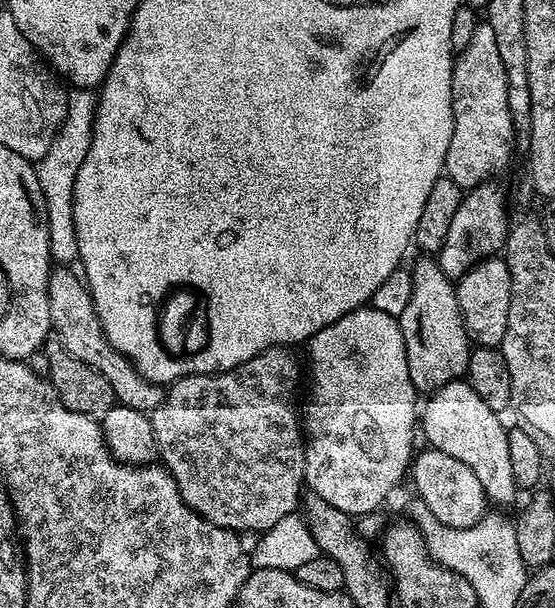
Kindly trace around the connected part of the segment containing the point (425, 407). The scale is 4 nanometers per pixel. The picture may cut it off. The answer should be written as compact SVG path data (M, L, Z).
M465 379L444 383L444 387L434 390L425 398L420 409L420 433L426 436L425 444L431 449L439 449L445 455L452 455L470 467L483 484L487 502L494 504L495 501L498 507L512 504L514 496L520 493L512 475L512 455L508 455L508 429L502 426L502 420L499 414L492 411L492 407L488 407L488 403L484 403L484 399L480 399L480 395L476 395L476 391L472 391L470 382Z

